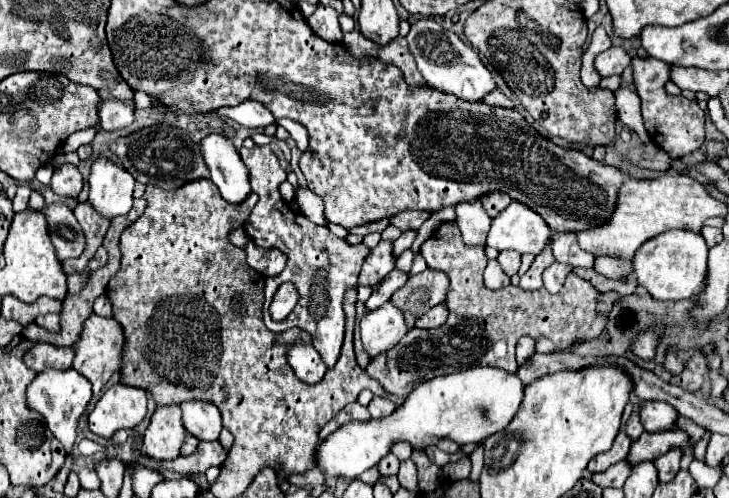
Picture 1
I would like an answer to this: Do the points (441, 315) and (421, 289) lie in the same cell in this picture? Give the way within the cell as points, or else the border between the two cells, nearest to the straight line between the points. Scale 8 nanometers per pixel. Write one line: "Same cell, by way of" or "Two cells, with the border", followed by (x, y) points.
Two cells, with the border (415, 327), (416, 321), (421, 316), (423, 316), (425, 312), (428, 312), (431, 308), (434, 308), (439, 304), (445, 303)

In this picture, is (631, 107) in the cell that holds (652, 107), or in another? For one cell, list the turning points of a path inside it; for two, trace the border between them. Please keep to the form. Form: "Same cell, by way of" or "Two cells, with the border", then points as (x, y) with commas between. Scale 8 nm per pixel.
Two cells, with the border (633, 87), (634, 91), (637, 91), (639, 95), (643, 124), (652, 141)

